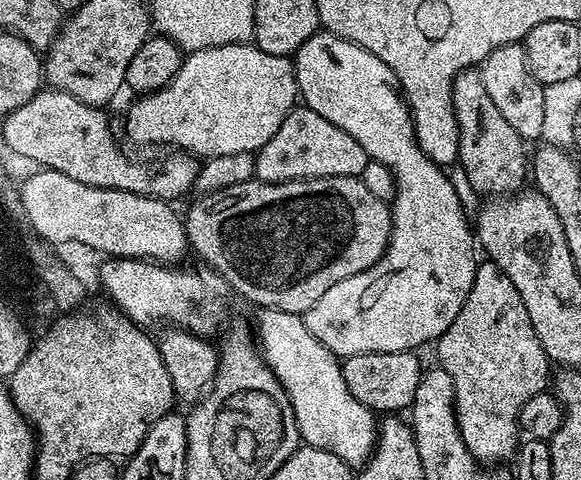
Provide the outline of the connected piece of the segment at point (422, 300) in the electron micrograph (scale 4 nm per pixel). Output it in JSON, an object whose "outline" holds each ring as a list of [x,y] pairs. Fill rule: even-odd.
{"outline":[[[321,30],[314,33],[306,42],[302,42],[302,46],[294,53],[294,67],[296,70],[296,90],[299,99],[307,108],[322,114],[322,118],[334,122],[334,126],[346,130],[346,134],[350,134],[350,138],[355,138],[358,141],[358,146],[362,146],[362,150],[366,150],[369,160],[382,162],[382,166],[386,166],[396,179],[396,195],[390,201],[392,236],[388,239],[388,245],[382,258],[378,258],[378,262],[374,262],[374,266],[370,266],[358,274],[350,274],[346,278],[342,278],[342,282],[334,282],[334,286],[330,286],[330,290],[326,290],[326,294],[322,294],[322,298],[318,298],[318,302],[314,302],[314,306],[310,306],[310,310],[303,313],[306,330],[310,330],[310,334],[314,334],[314,338],[318,338],[318,342],[322,342],[322,346],[330,349],[337,358],[347,358],[354,354],[370,354],[371,352],[411,352],[420,350],[423,344],[429,343],[428,345],[431,345],[439,340],[441,334],[450,326],[450,322],[454,322],[454,318],[458,318],[458,310],[462,310],[462,302],[466,302],[466,294],[470,294],[470,286],[474,286],[478,248],[474,243],[474,228],[470,223],[469,213],[462,206],[458,194],[454,194],[454,186],[450,182],[447,171],[441,165],[435,164],[422,150],[422,146],[418,144],[412,121],[412,111],[408,108],[408,103],[400,91],[400,83],[396,81],[394,70],[390,70],[390,66],[386,66],[386,62],[382,62],[382,58],[374,58],[374,54],[370,54],[370,50],[349,40],[338,38],[332,32]]]}

